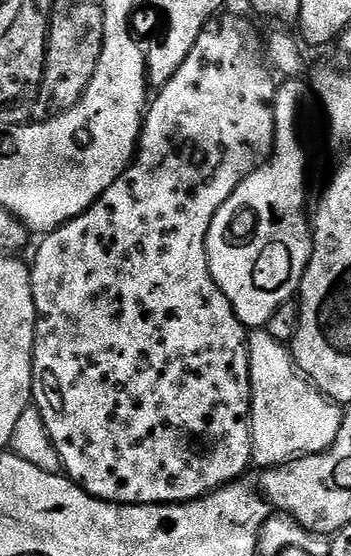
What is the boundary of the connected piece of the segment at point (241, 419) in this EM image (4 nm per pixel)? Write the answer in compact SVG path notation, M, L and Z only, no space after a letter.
M227 17L220 23L219 29L215 28L208 27L204 29L203 34L197 39L197 43L193 43L193 51L189 51L189 55L185 55L185 63L181 63L181 67L177 67L177 75L173 75L173 79L169 79L169 83L156 92L159 93L156 97L154 94L143 119L143 131L139 135L135 160L128 165L127 170L85 212L77 215L72 221L66 221L60 229L51 230L40 240L43 242L40 243L39 250L35 253L35 261L33 260L31 265L33 303L37 307L35 346L33 347L33 379L31 380L31 396L34 408L38 409L41 419L45 419L45 427L61 455L63 473L70 477L75 484L80 485L89 495L93 495L102 501L116 501L119 505L175 505L179 501L196 501L198 497L203 497L206 493L220 489L230 481L235 481L238 477L244 476L252 464L251 376L249 375L249 355L247 354L248 330L235 318L235 312L229 303L229 299L225 299L225 295L219 290L213 275L209 271L207 236L209 235L209 227L213 223L213 215L217 215L217 211L223 206L225 199L229 199L229 195L233 195L233 191L237 191L239 184L275 151L275 91L277 77L265 56L264 42L261 37L259 41L254 27L249 22L242 21L239 17Z

